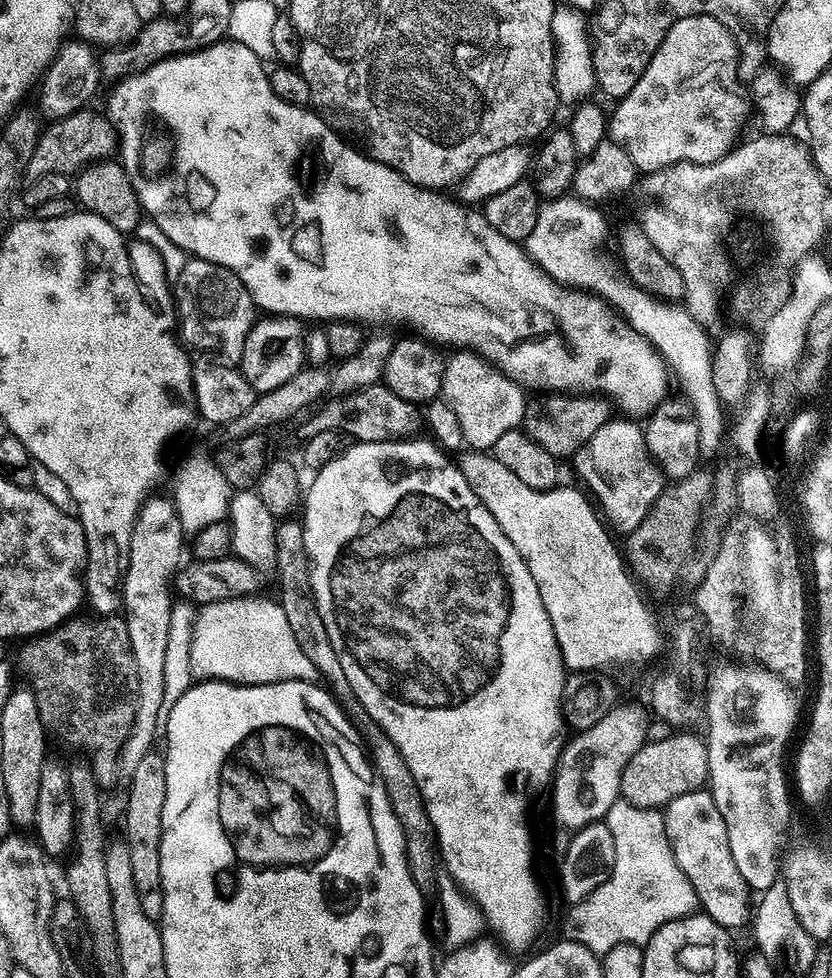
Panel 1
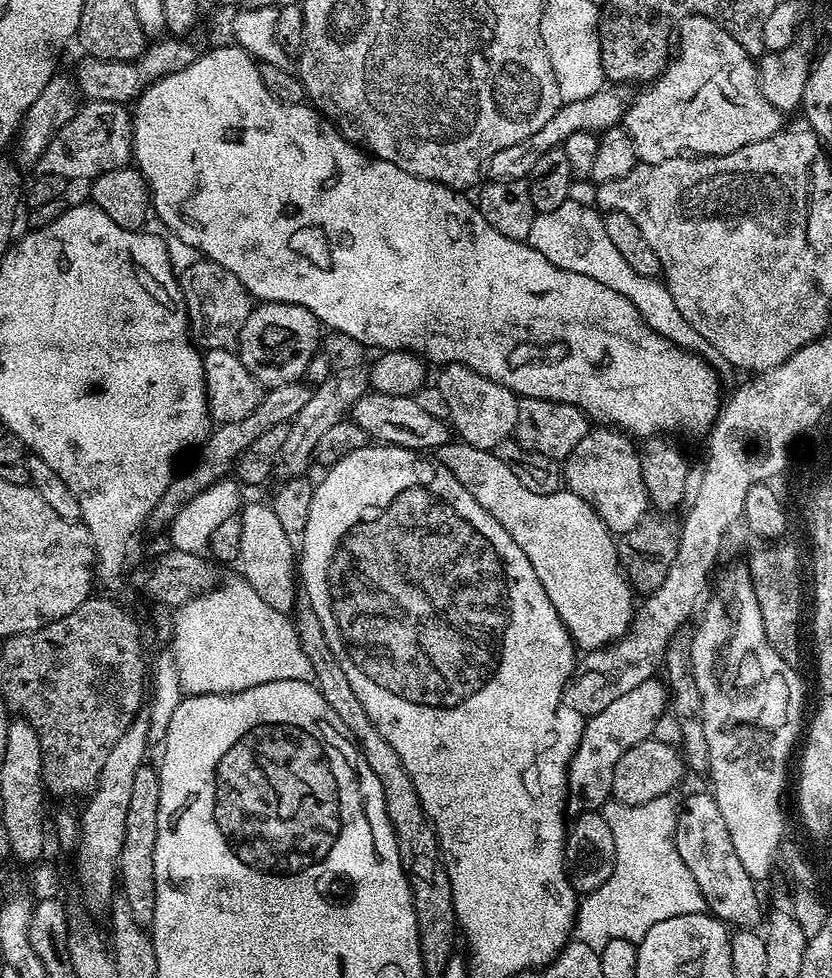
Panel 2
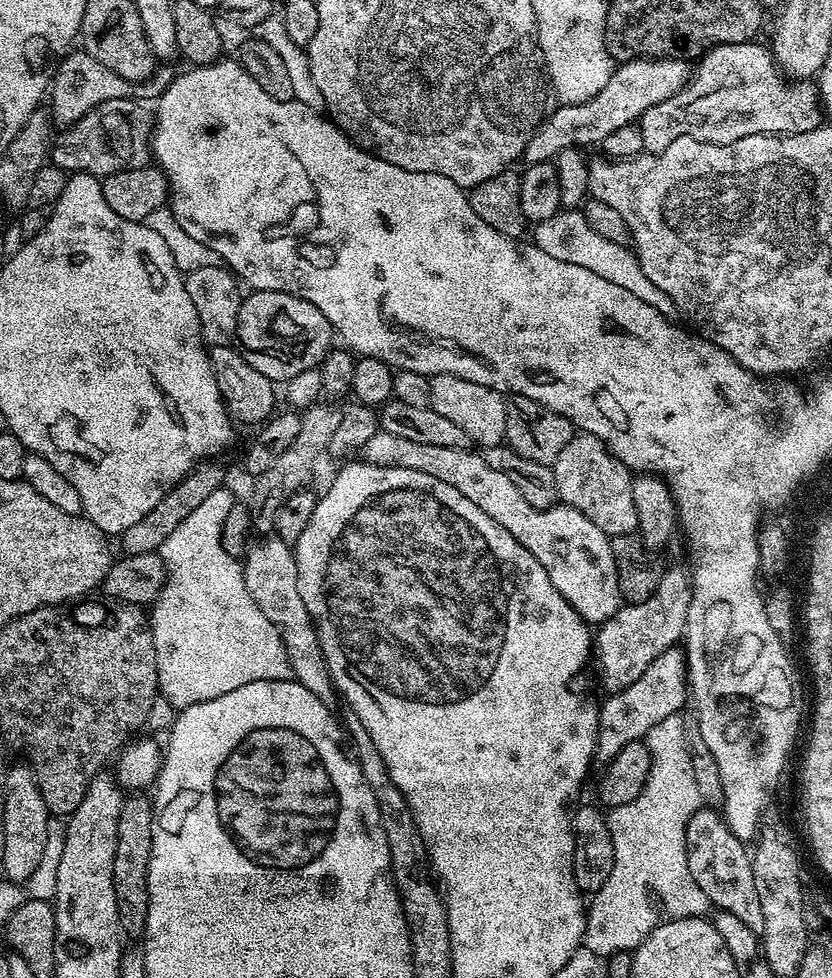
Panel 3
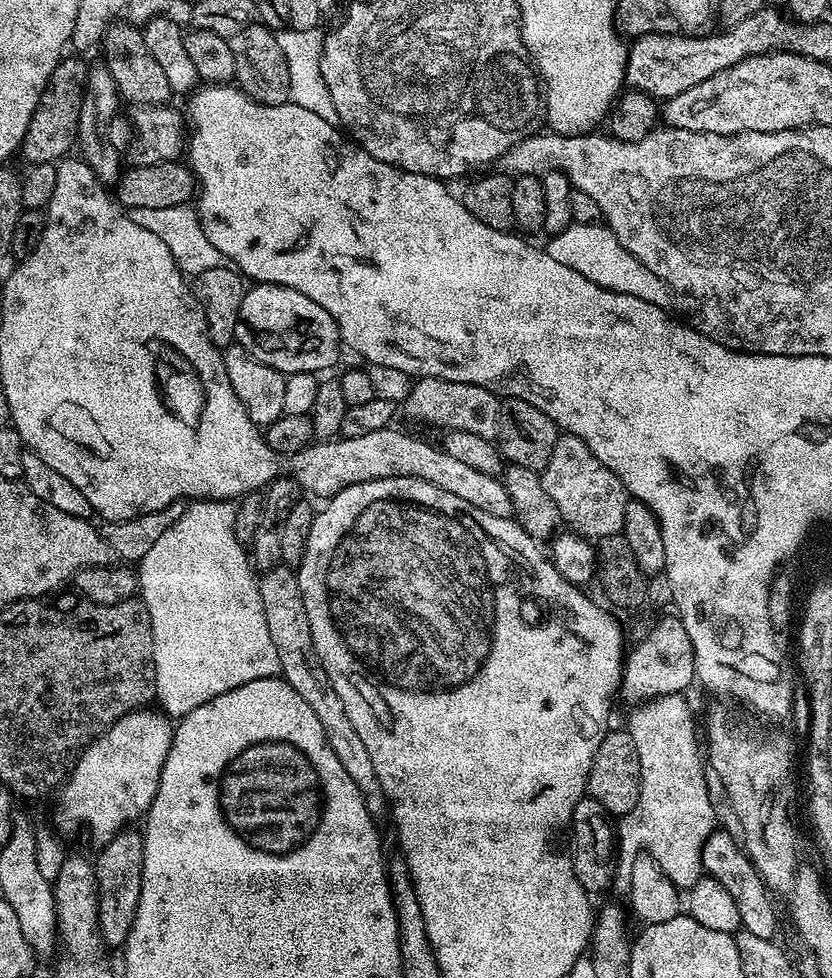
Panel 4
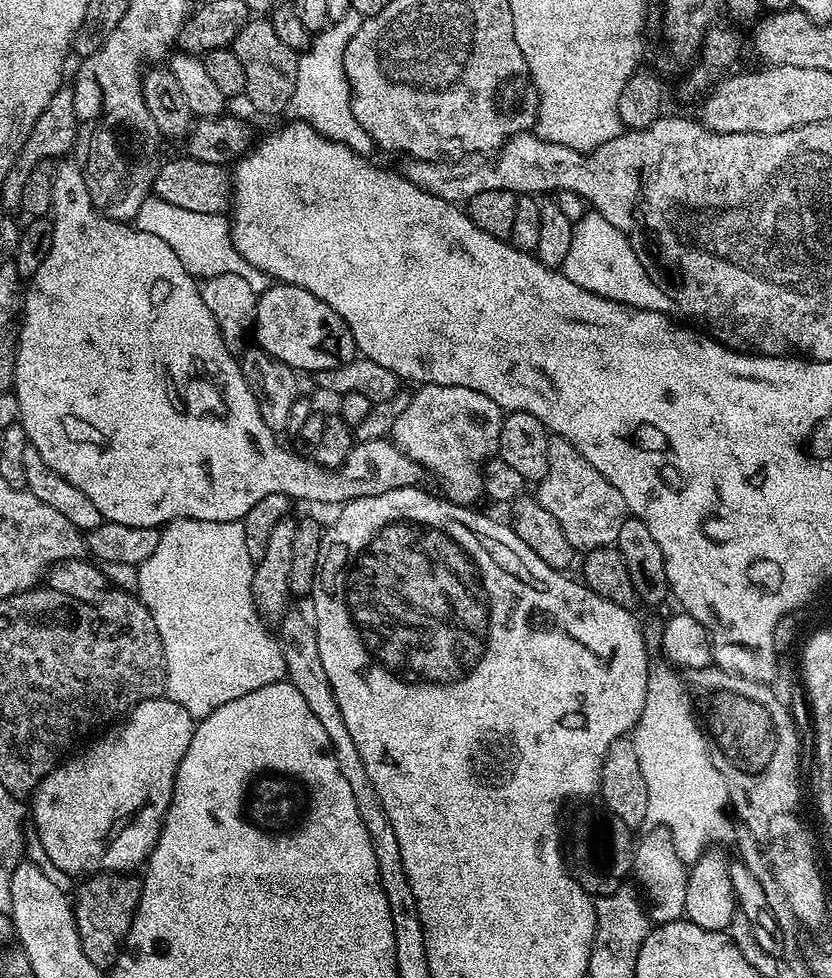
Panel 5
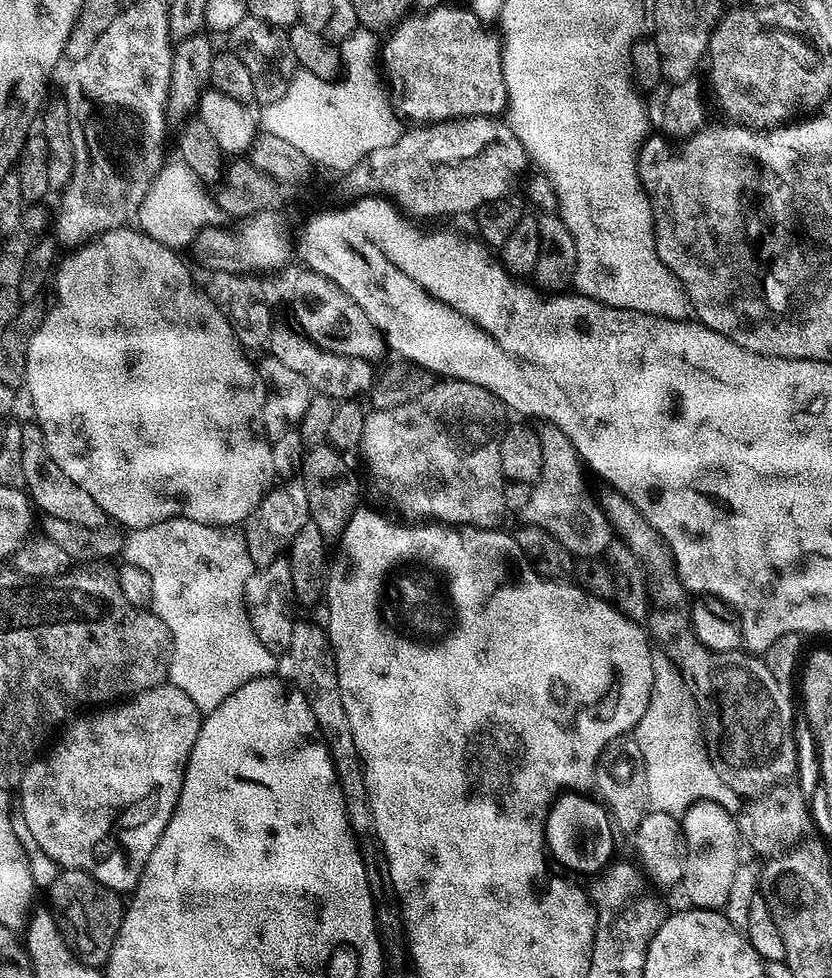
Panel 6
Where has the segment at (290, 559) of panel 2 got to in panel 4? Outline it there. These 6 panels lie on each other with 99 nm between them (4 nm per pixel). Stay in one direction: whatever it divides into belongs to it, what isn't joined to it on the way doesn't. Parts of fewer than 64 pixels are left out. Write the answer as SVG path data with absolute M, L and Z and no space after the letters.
M288 566L269 568L259 577L259 582L262 610L266 610L266 626L270 630L270 642L274 642L274 650L278 650L280 676L291 688L298 690L298 694L302 694L302 702L306 702L306 706L310 706L310 710L318 714L318 722L322 722L322 730L326 730L330 750L338 754L342 766L346 766L346 774L354 778L361 797L366 802L366 810L373 820L383 821L383 816L384 819L386 816L384 791L374 774L370 754L366 754L366 746L362 746L362 738L358 738L350 718L346 718L346 708L342 706L342 698L338 698L338 690L334 690L314 650L314 638L310 634L310 618L306 618L306 602L302 602L302 590L298 586L295 571Z

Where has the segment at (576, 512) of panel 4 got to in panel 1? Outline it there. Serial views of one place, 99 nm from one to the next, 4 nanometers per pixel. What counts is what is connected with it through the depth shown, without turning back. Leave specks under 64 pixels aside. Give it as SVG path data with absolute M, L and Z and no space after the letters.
M623 419L605 422L602 430L595 432L594 438L576 451L574 463L577 474L584 479L583 487L594 497L603 519L617 533L627 534L640 525L664 492L666 477L648 449L643 427L635 419Z

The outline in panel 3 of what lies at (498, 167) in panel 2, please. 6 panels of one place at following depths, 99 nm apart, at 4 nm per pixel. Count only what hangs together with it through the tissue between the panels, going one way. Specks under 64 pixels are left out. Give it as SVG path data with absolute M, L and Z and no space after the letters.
M667 56L661 60L625 60L613 67L610 82L581 104L560 104L553 107L538 126L534 138L524 147L522 157L525 165L542 164L555 161L556 155L567 148L587 149L587 144L603 145L604 139L614 130L627 124L635 125L646 110L658 106L658 102L666 102L666 98L674 98L688 85L690 64L684 58Z

